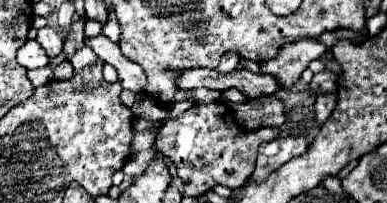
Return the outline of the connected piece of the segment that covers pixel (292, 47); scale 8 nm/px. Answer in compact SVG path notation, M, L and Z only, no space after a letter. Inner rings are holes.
M302 39L296 43L286 43L282 51L270 61L260 63L260 73L274 75L282 89L290 89L308 67L310 61L318 59L326 51L326 45L316 43L312 39Z

